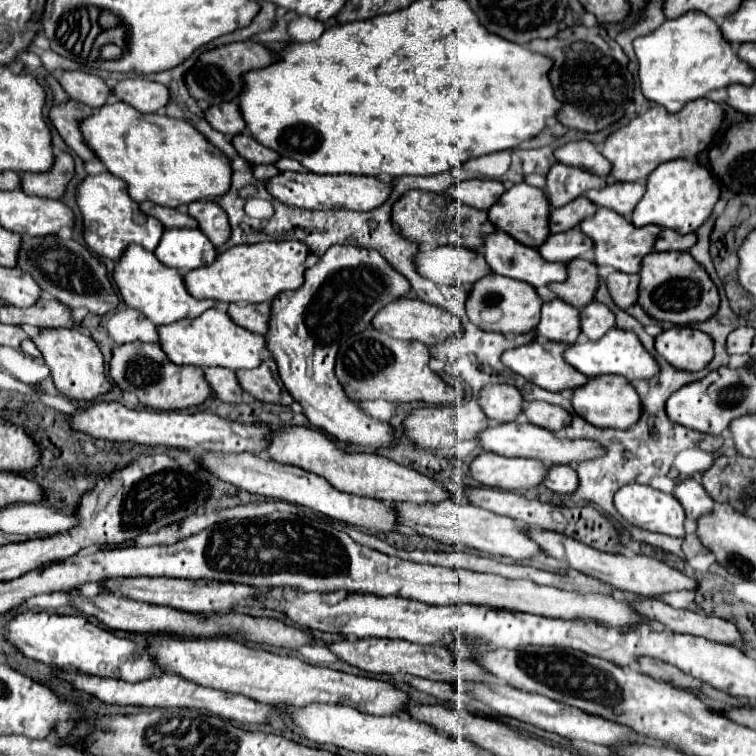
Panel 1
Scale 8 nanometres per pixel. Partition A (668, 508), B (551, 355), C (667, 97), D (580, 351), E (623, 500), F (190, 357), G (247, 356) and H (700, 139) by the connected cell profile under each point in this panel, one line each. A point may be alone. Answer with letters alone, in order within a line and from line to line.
A E
B
C
D
F G
H

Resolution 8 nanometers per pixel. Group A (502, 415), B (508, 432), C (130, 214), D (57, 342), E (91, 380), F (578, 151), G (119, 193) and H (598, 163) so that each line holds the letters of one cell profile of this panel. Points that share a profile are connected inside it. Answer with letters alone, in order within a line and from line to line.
A
B
C G
D E
F H

